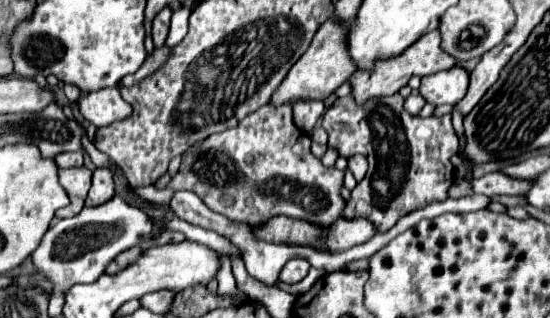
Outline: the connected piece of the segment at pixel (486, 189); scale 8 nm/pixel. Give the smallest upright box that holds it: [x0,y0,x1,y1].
[470,172,530,198]

